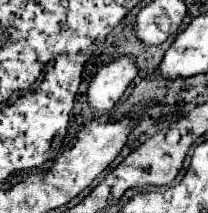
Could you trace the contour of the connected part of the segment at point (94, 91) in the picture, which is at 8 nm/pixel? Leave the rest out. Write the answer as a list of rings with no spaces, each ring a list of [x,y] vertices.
[[[118,57],[104,65],[92,79],[88,87],[88,103],[92,109],[108,111],[112,109],[118,99],[124,95],[124,91],[132,85],[132,81],[138,77],[140,69],[134,61],[134,57]]]

